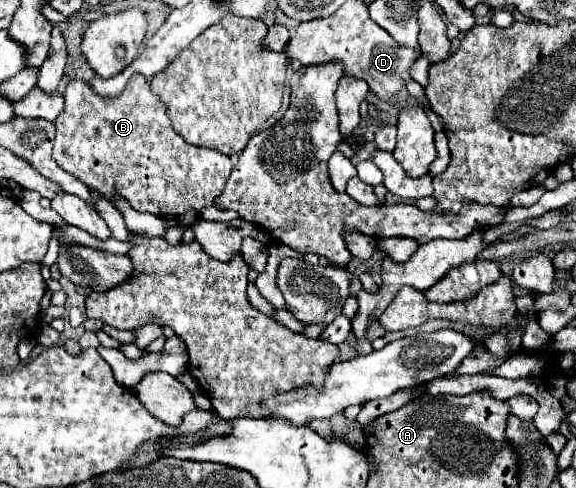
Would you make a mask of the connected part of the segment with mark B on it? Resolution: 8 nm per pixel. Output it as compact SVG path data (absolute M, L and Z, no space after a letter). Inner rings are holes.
M133 74L127 82L125 90L115 96L99 96L91 84L83 78L73 78L65 90L65 110L55 118L55 146L53 160L57 164L67 164L67 172L85 182L89 188L101 192L109 198L113 192L121 194L131 202L131 206L139 212L151 212L157 216L181 216L187 210L199 212L203 206L213 204L233 168L231 158L209 148L197 148L187 144L171 126L165 106L151 92L145 76Z

